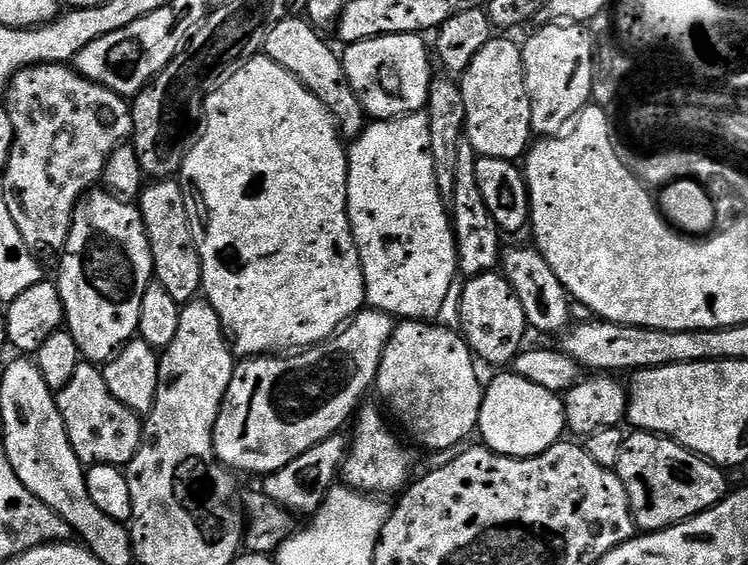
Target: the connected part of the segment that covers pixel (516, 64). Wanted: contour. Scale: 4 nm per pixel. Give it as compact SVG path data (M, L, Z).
M500 38L486 42L486 46L482 46L482 50L478 50L474 62L470 62L468 69L459 77L458 83L466 110L464 119L466 143L475 150L477 157L519 161L527 153L534 140L532 107L530 106L530 94L526 90L524 81L521 45L515 44L512 40L500 40Z

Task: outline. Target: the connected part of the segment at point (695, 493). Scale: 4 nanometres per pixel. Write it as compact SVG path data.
M629 431L622 442L622 458L618 458L614 471L622 486L626 486L632 517L644 534L663 532L712 508L724 499L730 488L723 467L655 432Z

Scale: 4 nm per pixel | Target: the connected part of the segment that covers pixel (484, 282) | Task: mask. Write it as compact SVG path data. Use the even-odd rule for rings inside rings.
M496 270L483 272L463 282L458 328L472 349L473 357L480 362L485 360L488 364L511 365L525 347L524 335L530 332L522 302L518 302L518 294L514 294L508 279Z

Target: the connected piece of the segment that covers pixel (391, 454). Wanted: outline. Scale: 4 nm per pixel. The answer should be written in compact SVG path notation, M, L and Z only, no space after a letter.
M365 403L355 413L352 428L352 440L347 441L344 462L340 466L339 475L347 487L365 494L384 494L380 492L396 492L409 483L412 472L412 452L388 429L384 421L385 413L374 405Z

